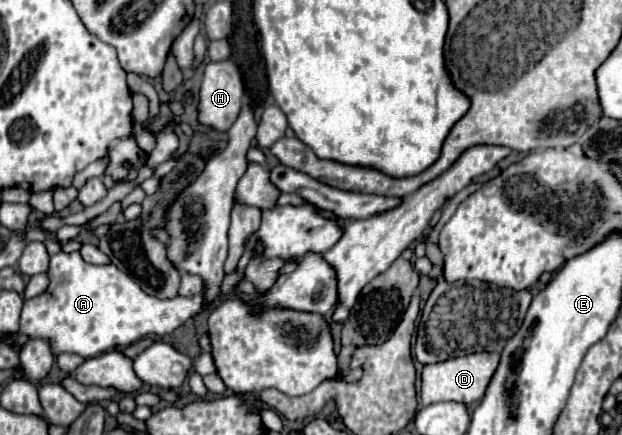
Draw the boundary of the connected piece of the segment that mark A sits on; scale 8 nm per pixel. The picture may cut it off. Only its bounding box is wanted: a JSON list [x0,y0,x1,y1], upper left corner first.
[21,252,207,358]

